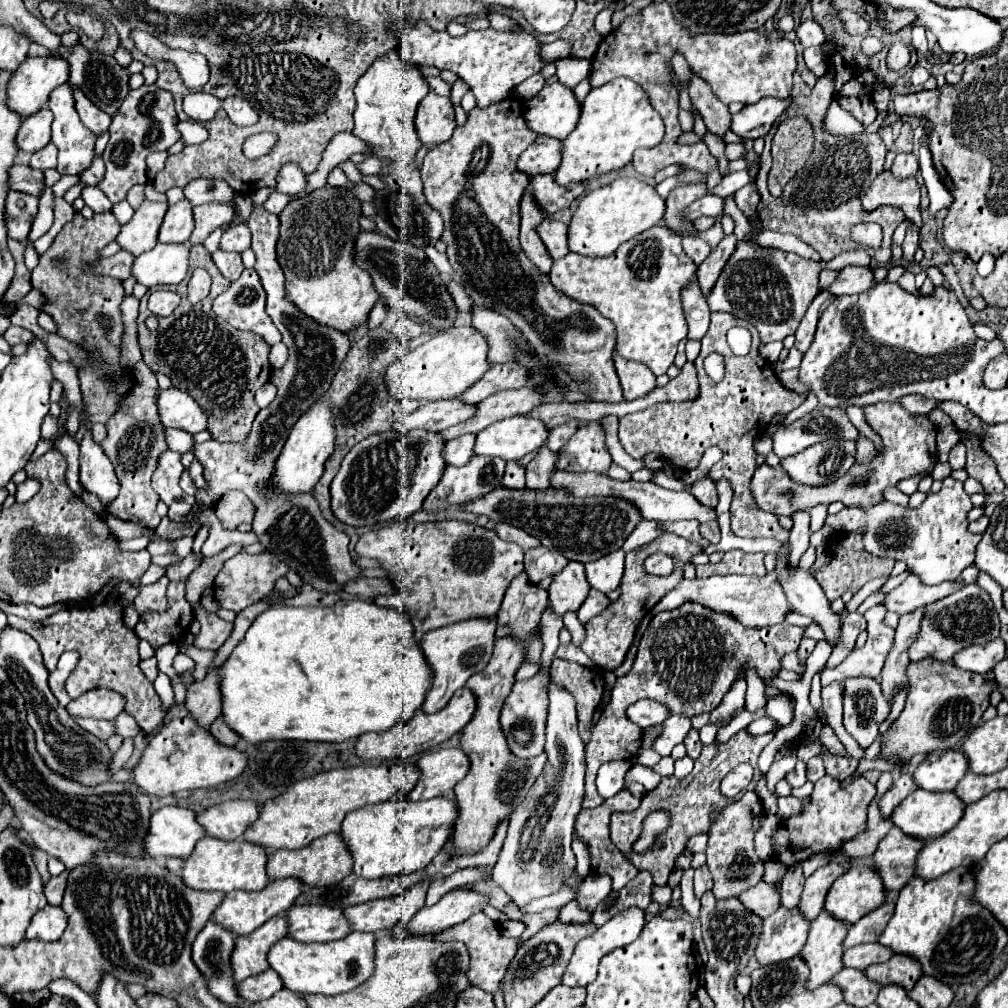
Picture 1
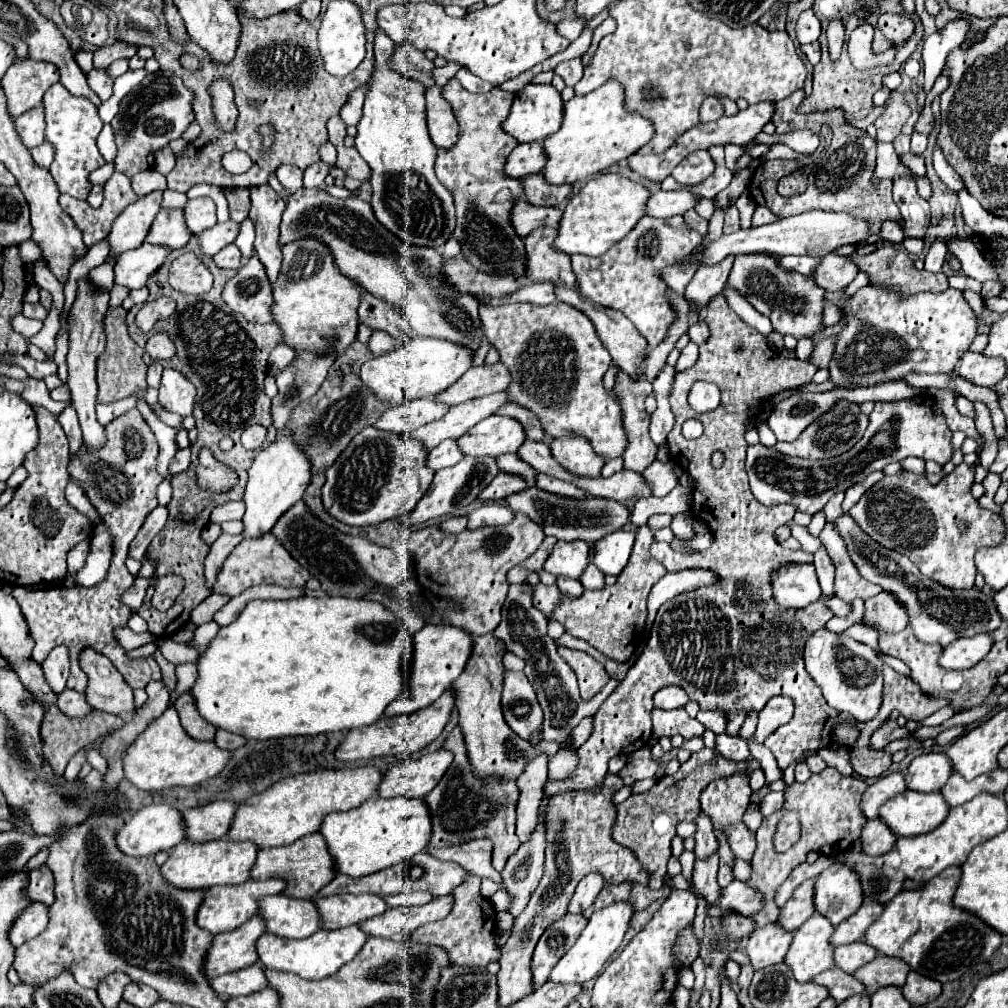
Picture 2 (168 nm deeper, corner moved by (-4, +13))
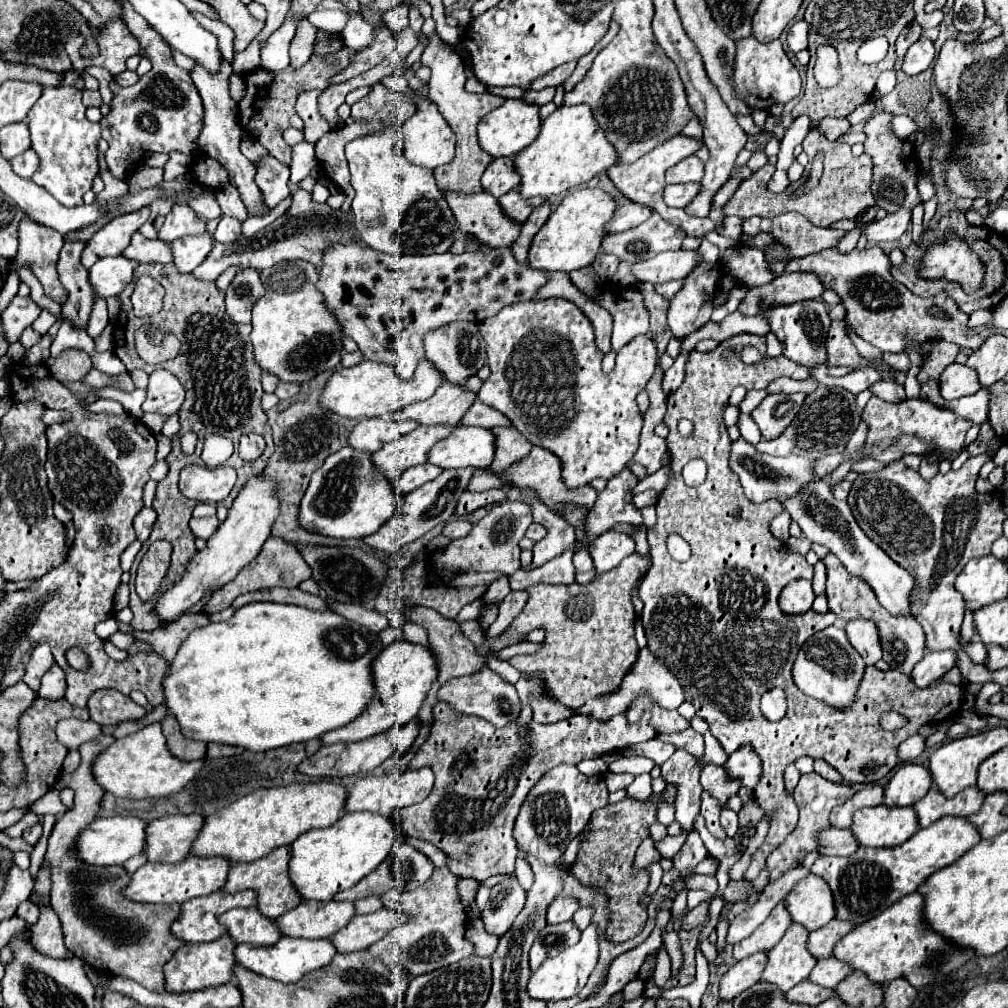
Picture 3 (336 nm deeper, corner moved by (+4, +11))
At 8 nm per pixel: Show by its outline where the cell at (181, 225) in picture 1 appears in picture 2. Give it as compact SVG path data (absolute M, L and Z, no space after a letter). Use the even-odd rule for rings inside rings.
M162 209L154 219L146 241L168 245L170 249L180 249L188 243L190 235L192 233L188 231L182 209Z

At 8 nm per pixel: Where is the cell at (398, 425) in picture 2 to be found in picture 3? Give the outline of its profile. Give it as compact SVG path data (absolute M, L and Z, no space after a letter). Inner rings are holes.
M364 419L358 421L348 435L348 445L356 451L376 451L392 439L406 435L414 429L412 421L384 421L384 419Z

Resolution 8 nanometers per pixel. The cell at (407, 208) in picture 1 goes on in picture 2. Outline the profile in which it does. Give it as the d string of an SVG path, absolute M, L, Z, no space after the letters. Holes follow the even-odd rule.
M380 29L374 39L374 73L368 79L364 115L358 123L354 147L370 165L372 209L384 227L404 243L440 249L456 227L454 203L448 189L434 175L436 147L426 127L426 87L388 67L394 43Z

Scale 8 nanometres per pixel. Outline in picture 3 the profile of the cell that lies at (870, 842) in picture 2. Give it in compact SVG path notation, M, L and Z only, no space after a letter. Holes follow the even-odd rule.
M826 827L818 833L818 845L820 845L820 855L838 855L846 857L858 849L856 839L852 837L850 829L836 829L836 827Z

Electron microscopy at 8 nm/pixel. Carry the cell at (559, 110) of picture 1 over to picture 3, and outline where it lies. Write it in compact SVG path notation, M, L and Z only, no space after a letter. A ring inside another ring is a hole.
M506 99L504 105L488 113L480 125L478 125L478 143L480 147L496 157L514 157L524 145L530 145L536 139L536 133L540 133L540 119L538 119L538 107L526 105L520 99Z

